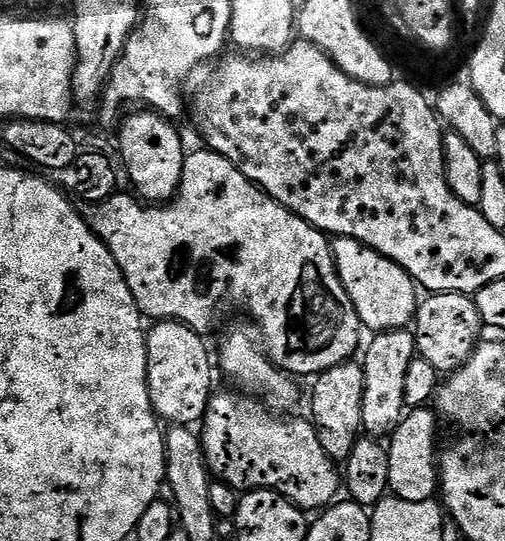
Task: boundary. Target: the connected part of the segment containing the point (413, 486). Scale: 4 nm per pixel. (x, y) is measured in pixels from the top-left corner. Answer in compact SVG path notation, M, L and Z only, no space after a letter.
M408 410L399 422L399 428L390 435L386 444L389 461L387 486L394 498L405 501L429 501L436 498L441 471L437 466L437 447L435 451L435 419L437 415L434 410Z

